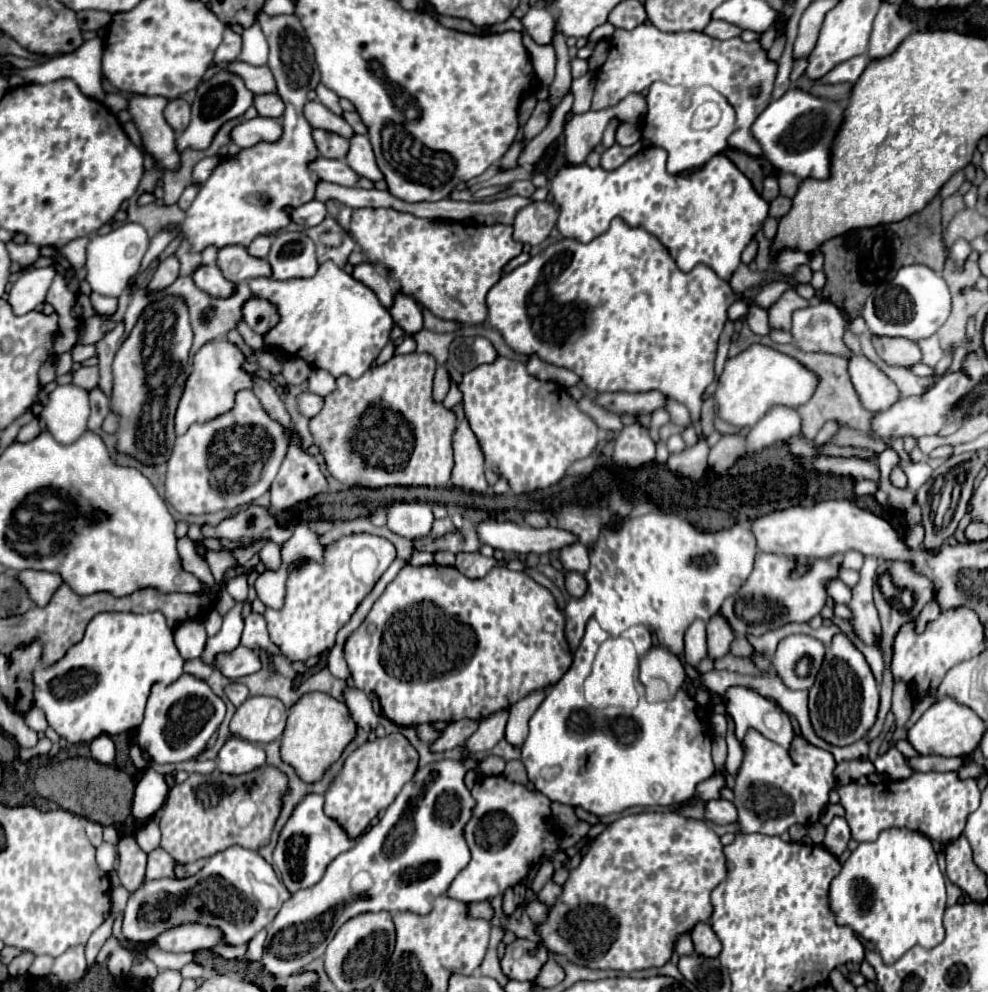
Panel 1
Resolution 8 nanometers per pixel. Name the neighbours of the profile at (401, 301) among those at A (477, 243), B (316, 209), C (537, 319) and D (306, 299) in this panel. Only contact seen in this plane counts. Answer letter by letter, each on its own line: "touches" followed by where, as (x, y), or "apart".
A: touches (407, 294)
B: apart
C: apart
D: touches (390, 316)

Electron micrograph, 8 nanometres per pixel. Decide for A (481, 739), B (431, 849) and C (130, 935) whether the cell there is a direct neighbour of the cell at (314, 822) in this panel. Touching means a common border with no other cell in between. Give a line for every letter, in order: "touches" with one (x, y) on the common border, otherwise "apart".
A: apart
B: touches (326, 867)
C: touches (281, 879)

